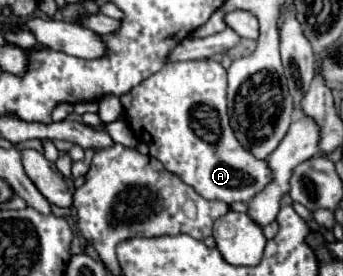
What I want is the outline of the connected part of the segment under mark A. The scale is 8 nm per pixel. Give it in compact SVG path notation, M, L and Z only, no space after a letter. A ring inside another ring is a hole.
M227 27L225 31L215 33L211 37L203 37L203 39L187 37L169 55L169 59L185 59L185 61L169 61L159 73L151 75L141 85L133 87L127 95L121 97L121 103L125 109L125 119L127 119L129 127L133 129L135 137L139 141L147 143L149 155L159 159L167 171L179 175L201 197L225 201L227 205L233 201L247 203L255 193L259 193L271 181L271 171L269 171L267 161L259 161L247 149L243 149L229 127L225 67L219 61L203 59L203 57L219 55L219 53L235 47L239 43L239 39L241 37L231 27Z

